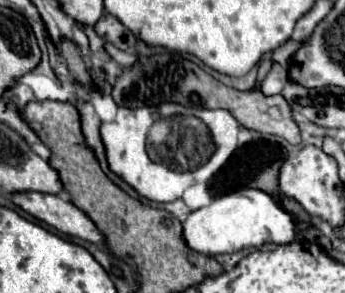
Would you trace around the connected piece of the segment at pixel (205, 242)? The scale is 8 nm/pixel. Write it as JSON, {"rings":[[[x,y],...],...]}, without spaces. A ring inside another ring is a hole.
{"rings":[[[243,188],[215,199],[211,205],[201,207],[183,221],[183,241],[189,249],[201,255],[235,253],[245,247],[261,247],[265,241],[285,245],[295,241],[295,219],[283,211],[267,193],[254,188]]]}

